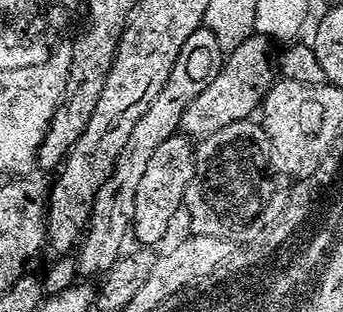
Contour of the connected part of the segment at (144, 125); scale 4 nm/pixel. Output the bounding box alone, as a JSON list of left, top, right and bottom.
[76,28,224,275]

